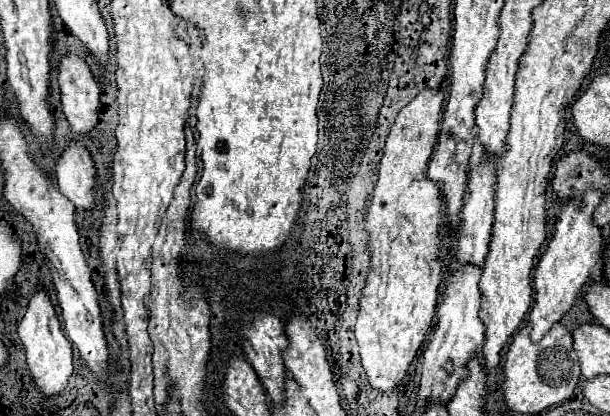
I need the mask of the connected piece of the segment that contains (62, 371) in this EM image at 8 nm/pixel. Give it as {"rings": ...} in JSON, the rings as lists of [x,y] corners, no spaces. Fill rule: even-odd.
{"rings":[[[42,283],[38,285],[38,291],[32,295],[28,303],[28,311],[18,325],[18,335],[24,343],[26,363],[36,385],[42,389],[44,395],[60,393],[66,387],[68,377],[72,375],[72,347],[70,347],[70,341],[62,333],[60,321],[56,317],[56,309]]]}

